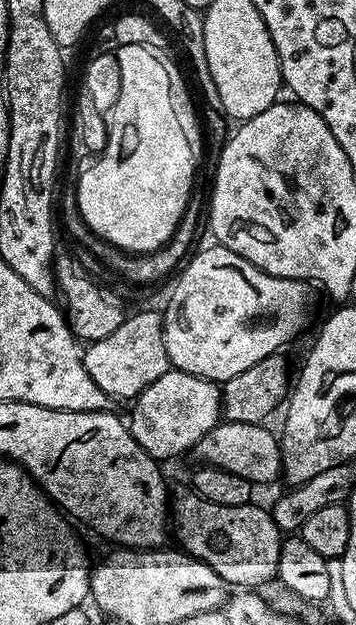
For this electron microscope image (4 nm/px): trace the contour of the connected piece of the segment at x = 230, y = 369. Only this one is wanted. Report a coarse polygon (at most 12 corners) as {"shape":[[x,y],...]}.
{"shape":[[211,246],[163,308],[169,364],[222,385],[308,319],[309,284]]}

